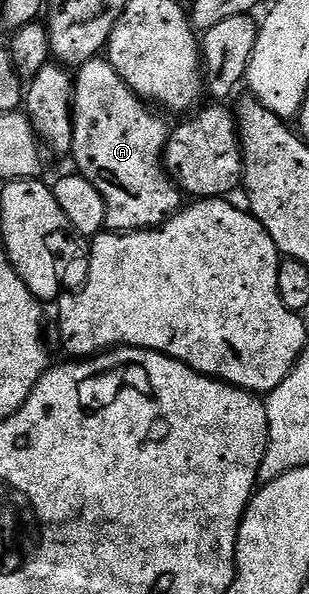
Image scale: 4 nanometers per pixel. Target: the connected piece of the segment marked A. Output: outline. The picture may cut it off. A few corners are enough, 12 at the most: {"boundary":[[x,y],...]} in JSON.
{"boundary":[[103,56],[79,66],[71,160],[107,228],[182,208],[170,125]]}

